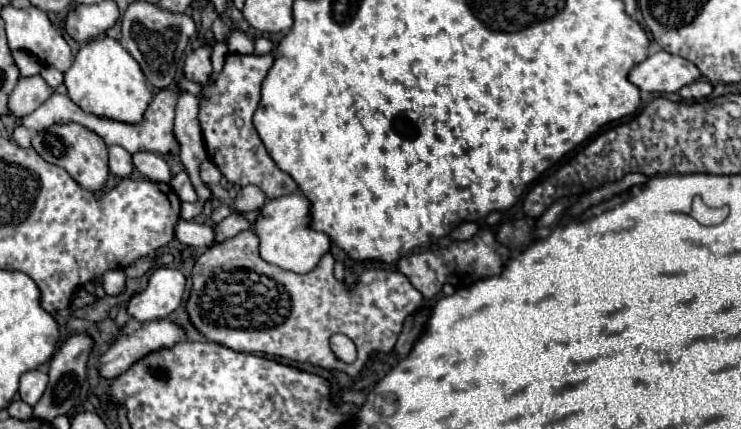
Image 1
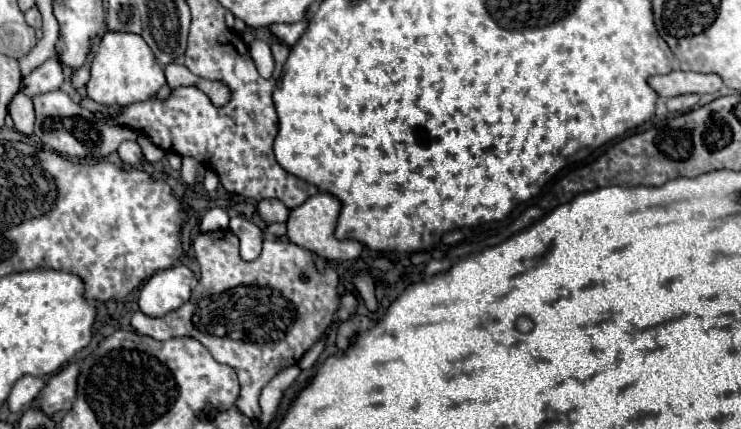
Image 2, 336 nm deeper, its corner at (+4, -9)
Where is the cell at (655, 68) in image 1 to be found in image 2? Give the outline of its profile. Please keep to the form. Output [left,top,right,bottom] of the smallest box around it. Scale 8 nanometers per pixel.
[649,71,723,97]

